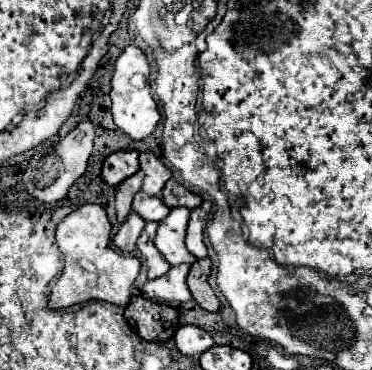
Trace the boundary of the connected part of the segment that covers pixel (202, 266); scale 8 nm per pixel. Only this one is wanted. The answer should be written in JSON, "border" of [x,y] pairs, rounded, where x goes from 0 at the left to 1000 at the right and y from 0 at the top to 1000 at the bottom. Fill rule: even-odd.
{"border":[[[532,700],[505,738],[505,776],[516,786],[516,803],[532,814],[532,824],[554,841],[586,841],[591,814],[581,803],[581,792],[570,786],[559,749],[565,749],[565,727],[570,727],[570,705],[554,700]]]}

